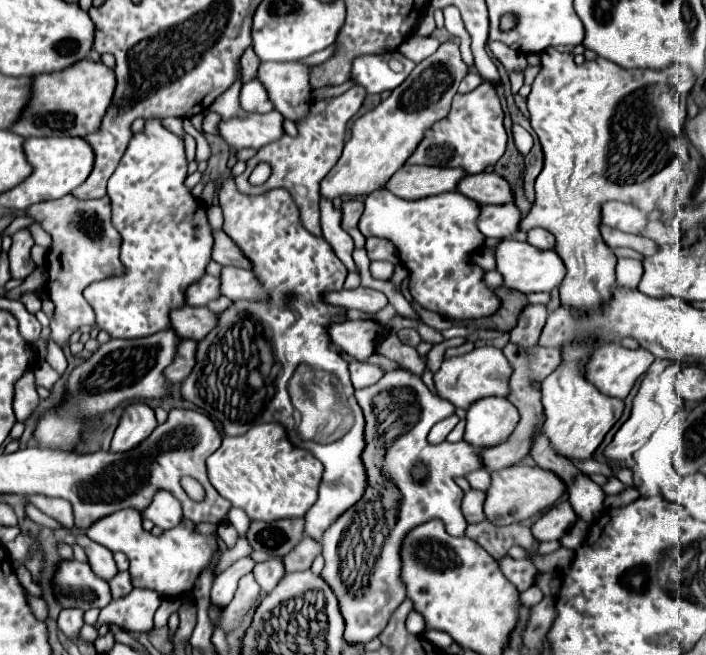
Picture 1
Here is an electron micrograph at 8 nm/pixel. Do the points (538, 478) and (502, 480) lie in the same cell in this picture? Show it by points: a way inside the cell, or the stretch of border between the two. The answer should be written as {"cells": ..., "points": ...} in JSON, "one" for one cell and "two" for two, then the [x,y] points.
{"cells":"one","points":[[501,485]]}

